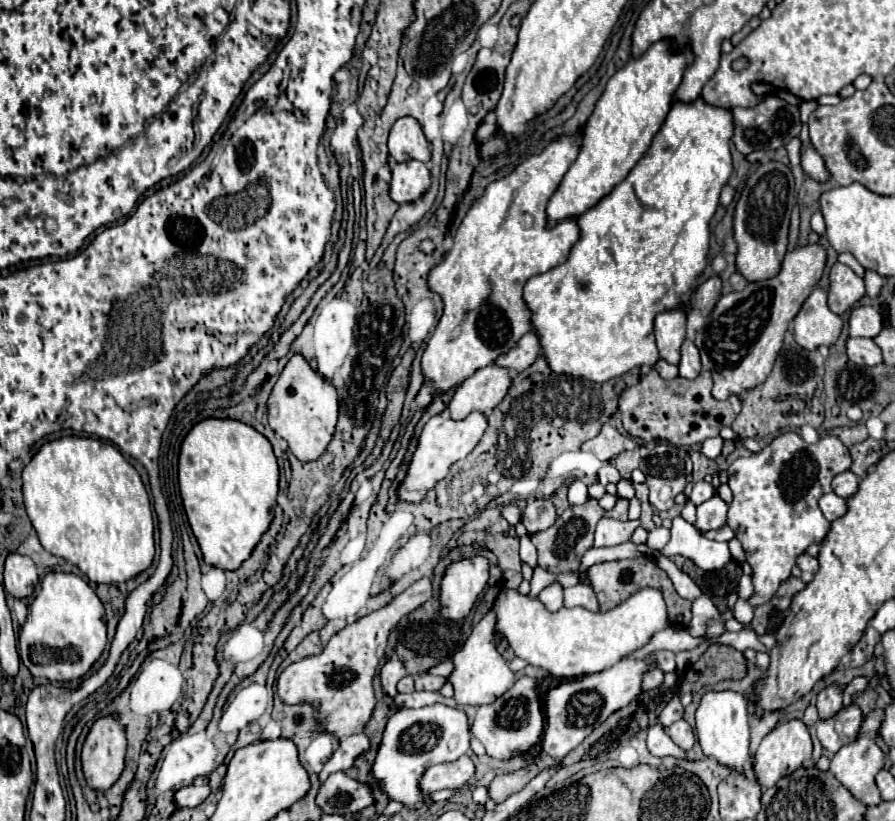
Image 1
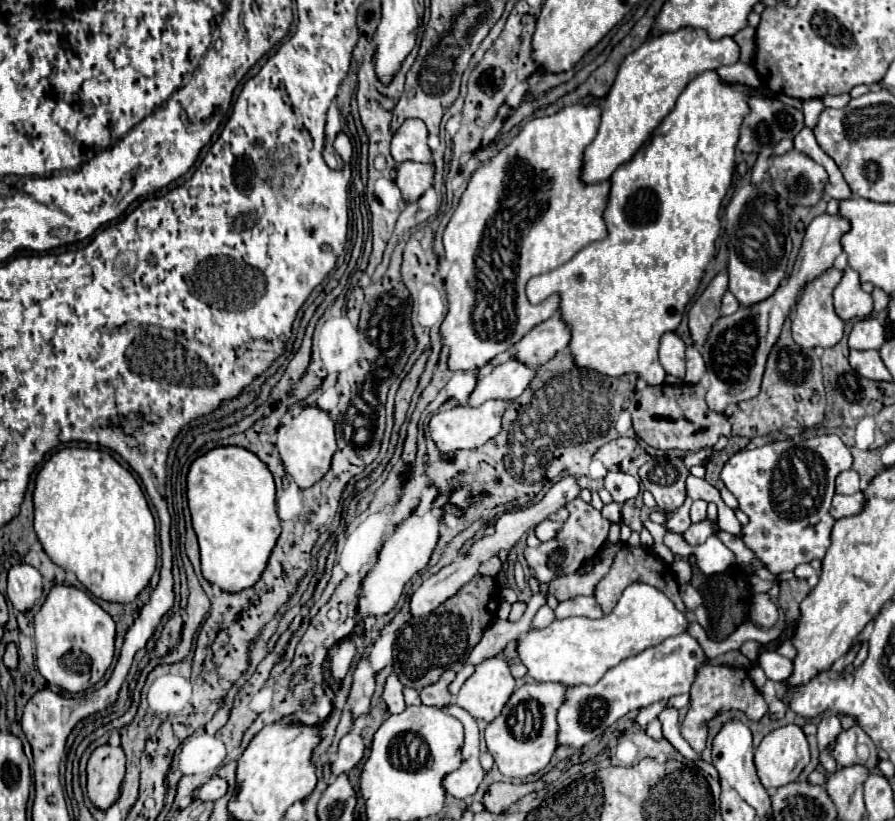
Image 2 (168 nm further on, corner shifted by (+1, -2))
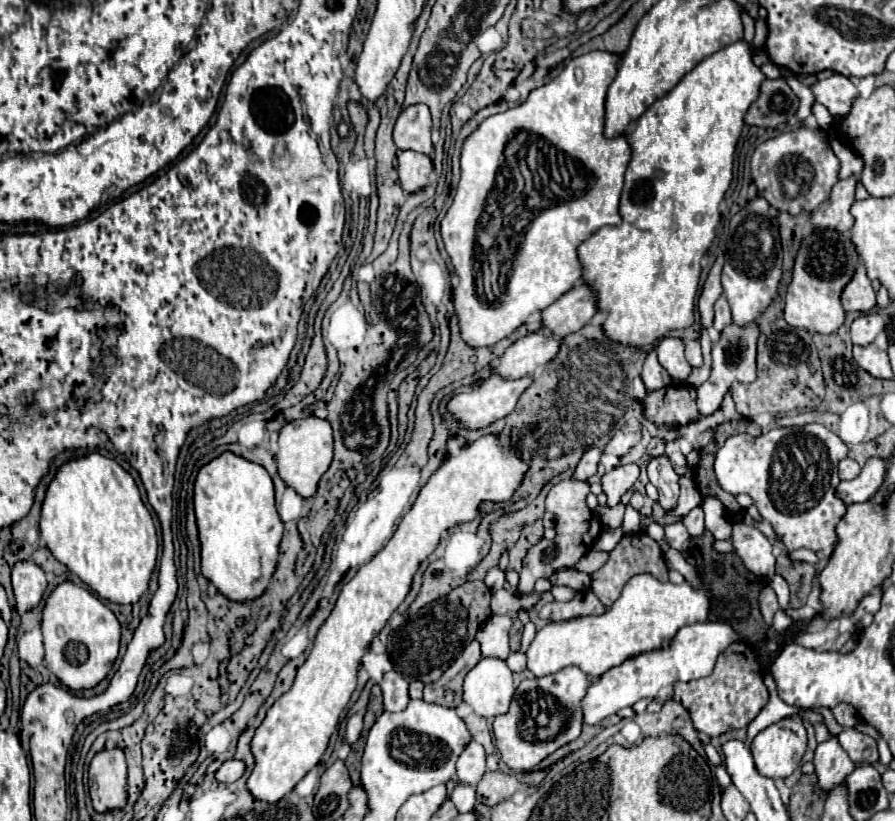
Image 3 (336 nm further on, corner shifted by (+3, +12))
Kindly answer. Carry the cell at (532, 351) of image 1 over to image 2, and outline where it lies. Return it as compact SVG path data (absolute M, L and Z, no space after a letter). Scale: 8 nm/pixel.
M559 315L533 327L519 343L511 347L511 355L527 367L539 367L547 363L559 349L567 347L571 335Z

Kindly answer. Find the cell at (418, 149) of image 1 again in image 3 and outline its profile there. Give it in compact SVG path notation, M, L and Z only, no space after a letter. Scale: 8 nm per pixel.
M411 105L401 111L393 129L395 145L405 151L419 151L423 155L431 155L431 115L427 105Z

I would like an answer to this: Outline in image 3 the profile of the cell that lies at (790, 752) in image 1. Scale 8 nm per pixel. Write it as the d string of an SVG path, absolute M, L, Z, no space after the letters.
M789 717L757 733L751 743L751 753L757 771L771 779L789 777L801 765L805 749L805 727L801 721Z

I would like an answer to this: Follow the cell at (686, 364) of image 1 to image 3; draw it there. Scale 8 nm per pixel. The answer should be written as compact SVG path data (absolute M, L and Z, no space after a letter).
M687 341L685 343L685 357L687 357L687 361L689 361L691 367L701 367L703 365L699 341Z

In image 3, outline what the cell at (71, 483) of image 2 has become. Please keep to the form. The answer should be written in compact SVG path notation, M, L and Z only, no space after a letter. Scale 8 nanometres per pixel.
M89 453L65 463L47 489L39 525L53 557L101 599L135 605L147 591L157 563L157 531L133 477L113 459Z

